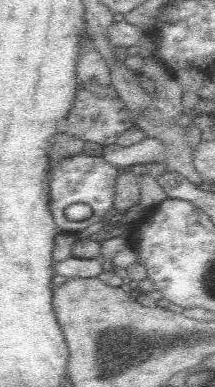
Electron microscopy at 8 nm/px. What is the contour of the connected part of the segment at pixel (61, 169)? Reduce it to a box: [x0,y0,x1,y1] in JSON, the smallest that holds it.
[49,155,119,235]

